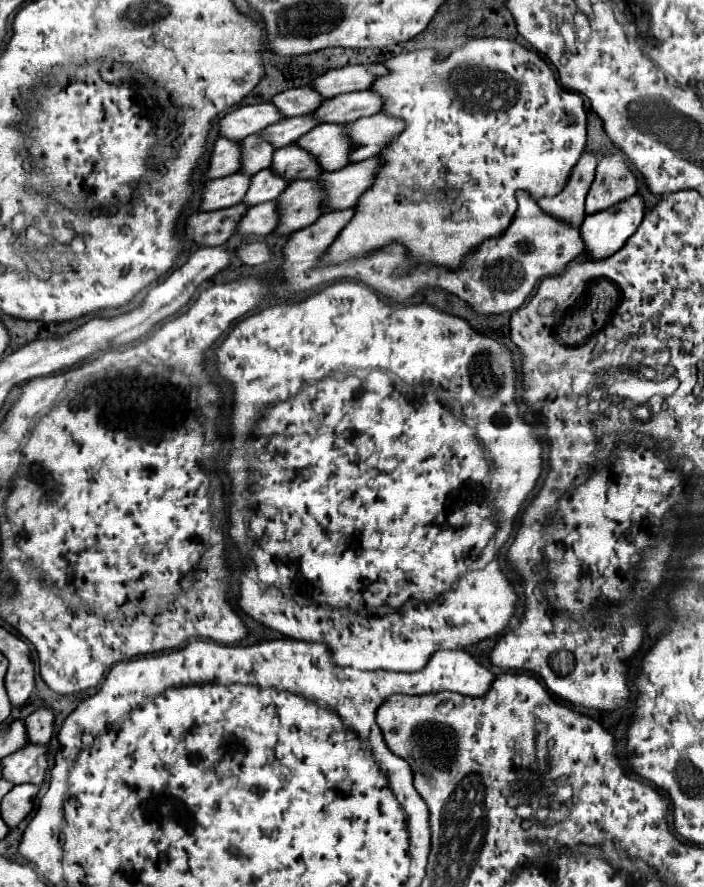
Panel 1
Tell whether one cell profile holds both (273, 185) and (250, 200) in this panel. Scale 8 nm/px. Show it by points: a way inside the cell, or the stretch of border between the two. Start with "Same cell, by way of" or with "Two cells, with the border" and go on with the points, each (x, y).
Same cell, by way of (275, 189)

